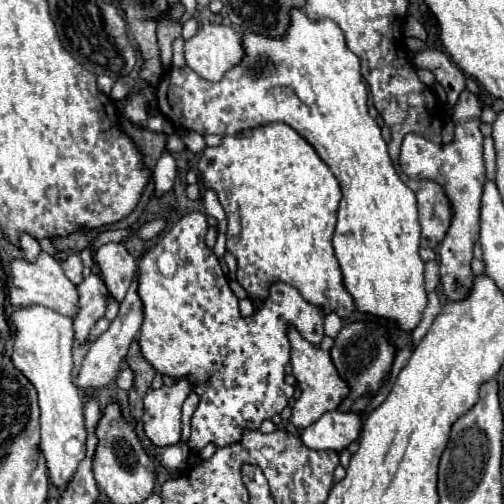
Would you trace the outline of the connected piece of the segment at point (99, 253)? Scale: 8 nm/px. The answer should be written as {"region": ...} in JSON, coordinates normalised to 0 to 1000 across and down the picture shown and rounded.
{"region":[[[214,480],[190,496],[190,516],[214,579],[230,591],[230,599],[242,599],[250,575],[258,571],[258,560],[270,548],[266,508],[246,484]]]}

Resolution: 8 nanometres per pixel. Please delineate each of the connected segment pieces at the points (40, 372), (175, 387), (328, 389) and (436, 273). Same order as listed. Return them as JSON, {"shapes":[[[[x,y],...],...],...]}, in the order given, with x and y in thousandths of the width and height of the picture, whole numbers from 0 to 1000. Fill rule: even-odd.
{"shapes":[[[[67,603],[32,615],[20,635],[32,655],[24,718],[67,762],[75,778],[83,853],[79,893],[91,909],[99,952],[107,956],[107,964],[127,968],[139,956],[159,913],[171,905],[171,853],[163,821],[167,806],[143,758],[143,631],[123,627],[91,607]]],[[[373,750],[349,754],[341,766],[298,774],[286,786],[286,857],[306,885],[341,885],[357,877],[357,813],[369,786],[381,778]]],[[[583,647],[571,651],[571,671],[575,671],[575,687],[579,687],[579,710],[575,710],[579,742],[587,746],[591,766],[595,766],[595,790],[579,806],[575,837],[587,849],[607,849],[619,837],[627,837],[643,817],[667,813],[671,802],[690,786],[690,766],[671,746],[671,738],[655,714],[655,698],[647,698],[635,687],[623,687],[611,675],[603,675]]],[[[853,516],[853,520],[845,520],[845,536],[841,536],[845,579],[865,575],[869,560],[873,560],[873,520],[869,516]]]]}

